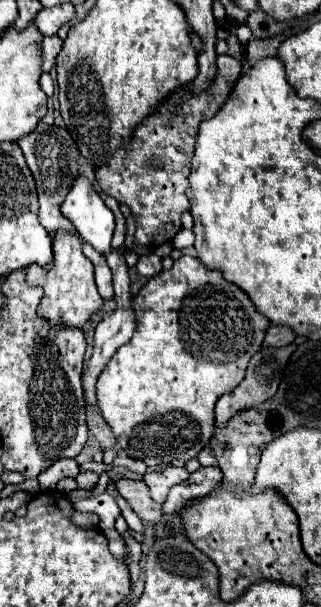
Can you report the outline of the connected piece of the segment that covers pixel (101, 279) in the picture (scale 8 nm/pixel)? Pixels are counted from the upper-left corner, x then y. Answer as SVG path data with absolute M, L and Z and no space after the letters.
M84 244L84 254L92 260L94 268L96 268L96 286L98 286L98 292L104 300L110 300L114 296L114 290L112 290L112 272L106 264L106 258L100 256L90 244Z

